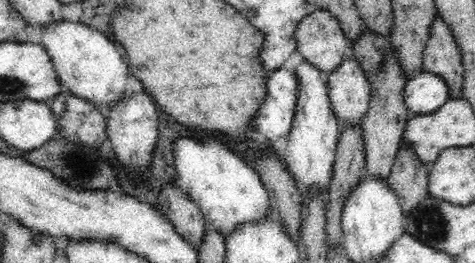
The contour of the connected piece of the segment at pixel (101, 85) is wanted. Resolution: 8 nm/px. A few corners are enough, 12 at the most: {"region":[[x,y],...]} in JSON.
{"region":[[82,22],[37,27],[63,90],[104,116],[129,67]]}

